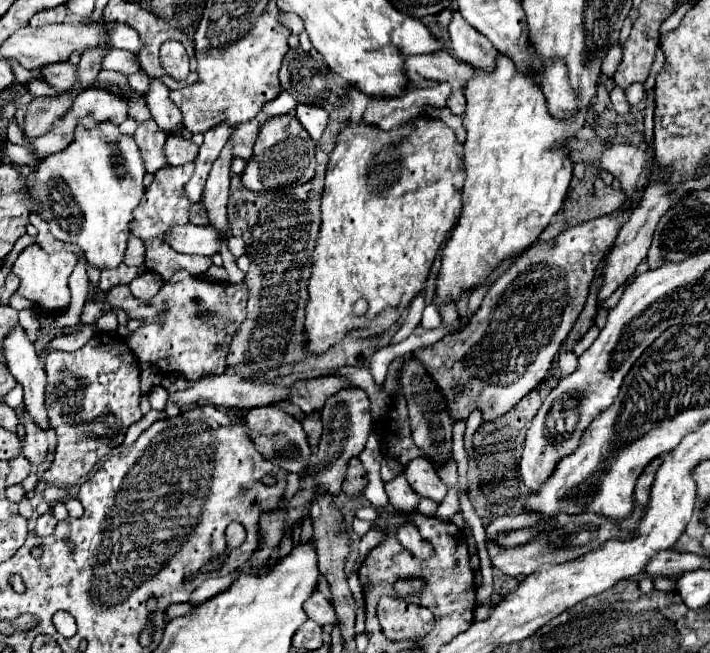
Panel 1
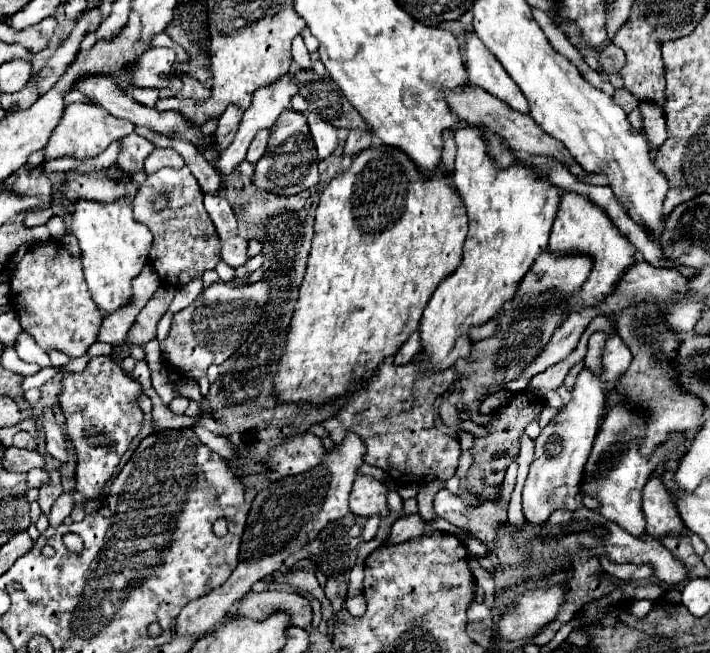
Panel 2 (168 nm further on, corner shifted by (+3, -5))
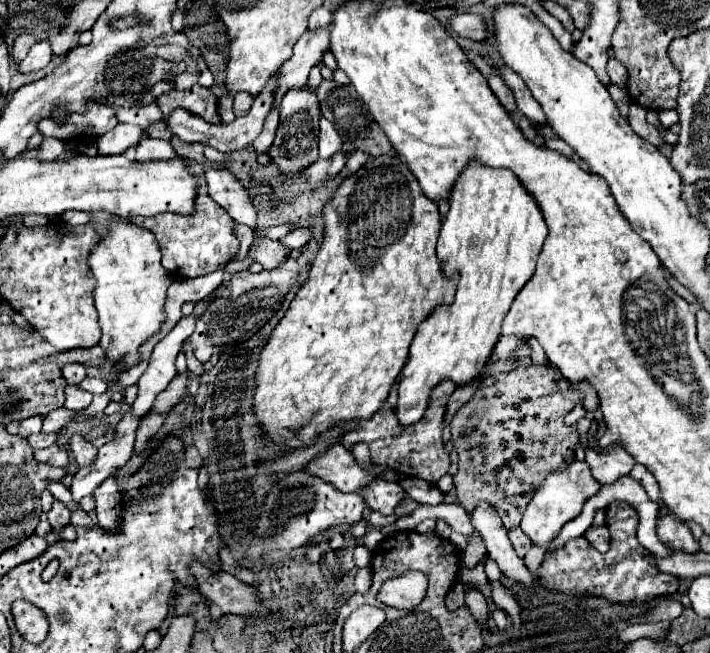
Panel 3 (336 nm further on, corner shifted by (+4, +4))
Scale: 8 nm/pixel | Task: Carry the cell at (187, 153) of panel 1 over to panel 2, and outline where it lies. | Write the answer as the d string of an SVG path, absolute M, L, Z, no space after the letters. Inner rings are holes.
M154 148L152 154L146 158L144 162L144 172L146 174L152 174L164 166L170 166L170 168L182 168L184 166L184 160L180 158L180 154L176 154L176 150L172 148Z

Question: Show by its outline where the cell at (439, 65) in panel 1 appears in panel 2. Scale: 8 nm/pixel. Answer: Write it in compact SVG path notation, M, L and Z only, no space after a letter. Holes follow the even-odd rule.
M464 86L456 92L448 92L448 104L450 108L464 120L464 122L472 122L472 124L480 124L486 126L490 130L494 130L500 138L506 140L506 144L520 154L544 154L544 156L554 156L558 162L562 164L570 164L574 162L570 158L570 152L566 150L566 146L562 146L560 140L548 136L528 114L520 114L516 110L512 110L506 102L502 102L500 98L484 92L478 86Z

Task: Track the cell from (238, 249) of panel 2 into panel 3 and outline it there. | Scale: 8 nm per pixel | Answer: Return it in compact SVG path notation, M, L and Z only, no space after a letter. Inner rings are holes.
M259 235L253 237L253 243L251 243L249 251L251 251L251 257L253 257L257 263L261 263L265 269L277 267L277 265L287 257L287 253L289 253L287 247L279 245L277 241L263 239L263 237L259 237Z

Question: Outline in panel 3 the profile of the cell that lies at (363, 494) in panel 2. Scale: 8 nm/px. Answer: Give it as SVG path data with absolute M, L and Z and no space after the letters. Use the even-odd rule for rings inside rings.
M377 477L375 481L367 483L361 489L361 497L365 505L373 511L379 511L381 515L393 515L393 509L403 499L403 495L405 491L401 489L399 483L387 481L383 477Z

